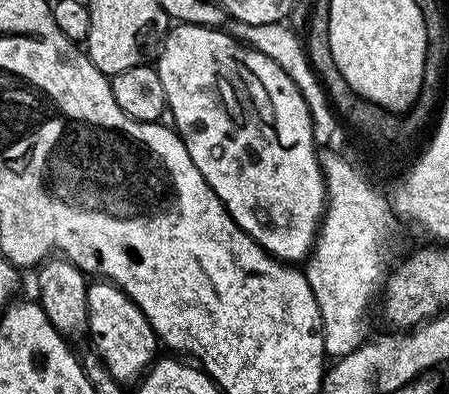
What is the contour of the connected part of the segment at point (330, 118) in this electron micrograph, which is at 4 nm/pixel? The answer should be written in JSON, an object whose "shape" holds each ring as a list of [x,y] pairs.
{"shape":[[[236,21],[228,24],[227,31],[234,39],[252,47],[254,51],[263,53],[271,61],[275,61],[275,65],[279,65],[279,69],[283,69],[283,73],[287,73],[287,77],[291,77],[291,81],[295,81],[295,85],[303,93],[303,101],[307,101],[309,106],[314,140],[321,145],[332,144],[334,132],[339,127],[339,116],[333,110],[329,96],[325,94],[325,86],[321,84],[320,79],[313,72],[313,67],[309,63],[309,56],[305,54],[305,44],[299,38],[298,32],[290,29],[284,22],[251,25]]]}

